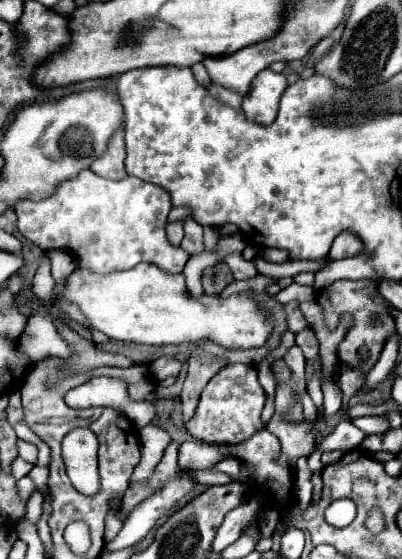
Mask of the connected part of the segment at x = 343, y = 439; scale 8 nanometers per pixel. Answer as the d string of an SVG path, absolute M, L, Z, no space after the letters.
M342 420L334 431L323 440L323 444L319 444L317 448L319 450L349 452L349 450L359 447L365 436L351 420Z

